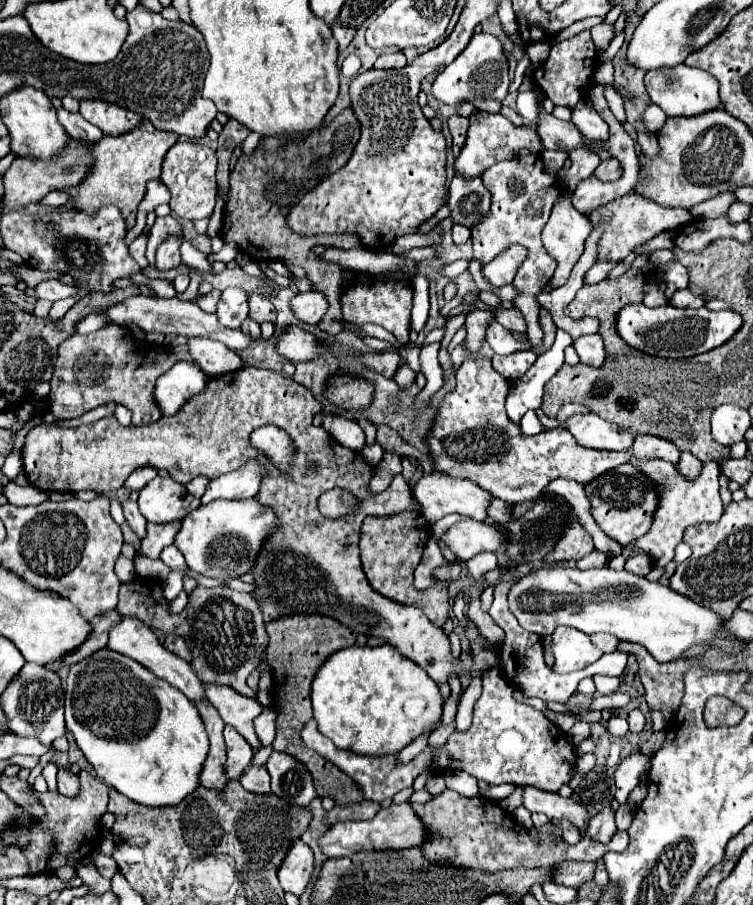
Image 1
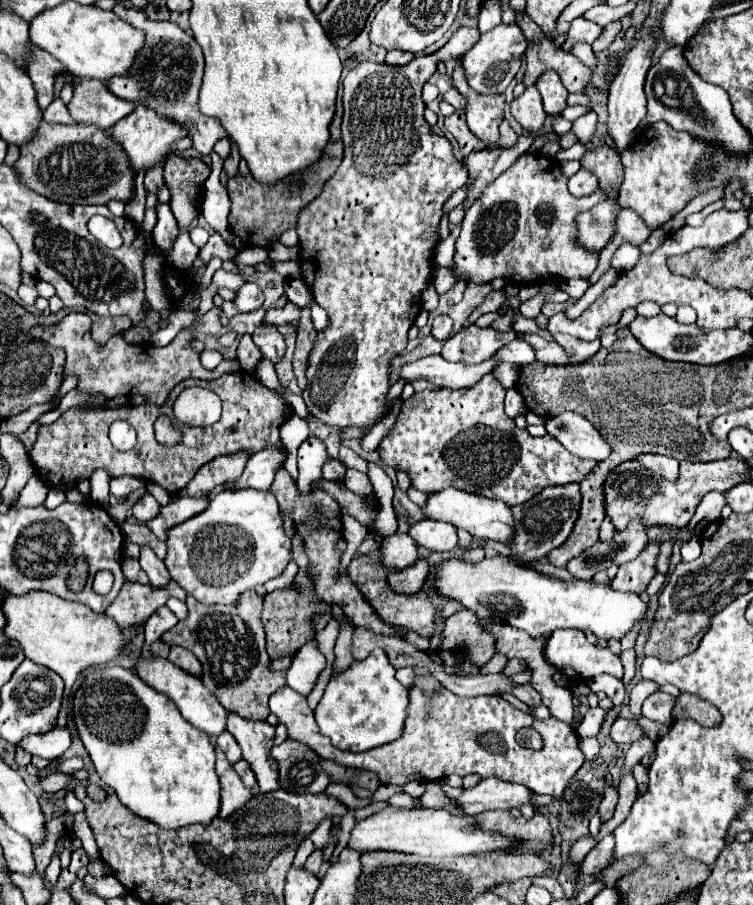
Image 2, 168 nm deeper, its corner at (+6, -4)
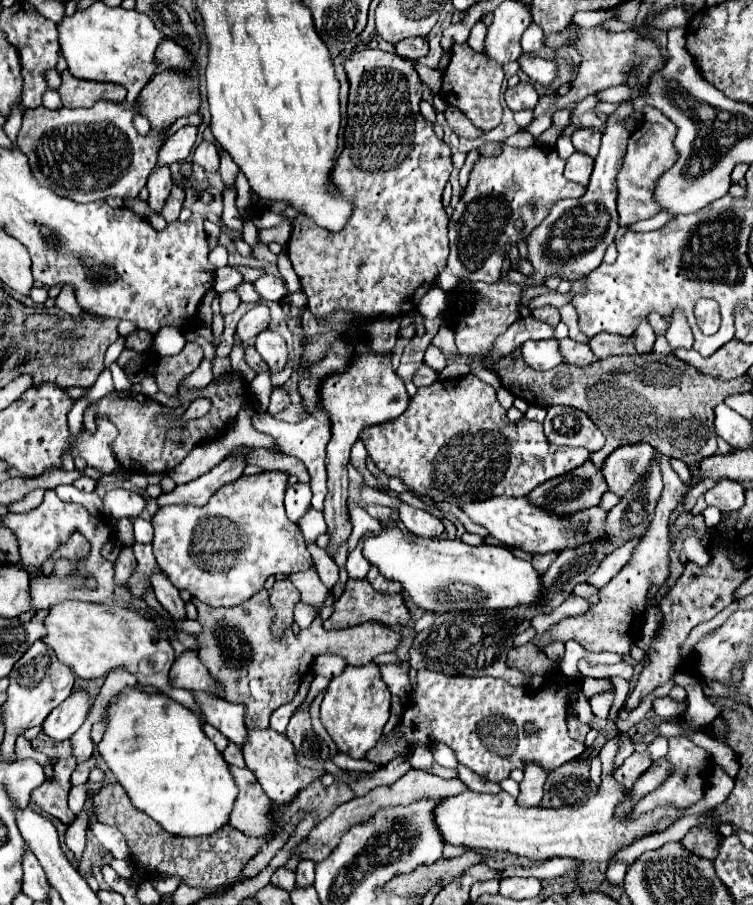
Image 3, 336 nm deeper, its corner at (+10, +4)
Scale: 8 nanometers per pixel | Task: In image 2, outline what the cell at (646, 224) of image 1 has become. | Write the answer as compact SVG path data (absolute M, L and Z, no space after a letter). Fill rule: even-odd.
M531 152L531 154L523 154L523 156L519 156L513 164L511 164L511 168L507 168L505 172L501 172L485 190L483 190L483 196L479 196L479 200L475 200L475 204L471 204L471 208L467 208L467 212L465 212L465 218L463 218L463 222L461 222L461 234L459 234L459 240L455 242L455 256L453 256L453 266L451 266L451 272L455 274L455 278L457 280L463 280L463 282L475 282L475 284L489 284L489 282L493 282L495 278L503 278L503 280L509 280L509 282L523 282L523 284L527 284L527 282L543 282L543 280L547 280L547 278L553 278L553 276L561 276L561 278L589 278L591 274L593 274L593 270L597 268L597 260L599 260L599 256L597 254L589 254L589 252L583 252L577 244L575 244L575 238L571 238L571 236L575 236L575 226L573 226L573 220L575 220L575 216L579 214L579 212L585 212L585 210L591 210L599 200L603 200L603 192L601 190L595 190L591 196L583 196L583 198L575 198L575 196L571 196L569 194L569 190L567 190L567 176L563 174L563 170L561 170L561 166L555 162L555 160L549 160L549 158L545 158L545 156L541 156L541 154L535 154L535 152ZM551 230L571 230L573 234L571 236L563 236L561 238L561 232L559 234L551 234Z

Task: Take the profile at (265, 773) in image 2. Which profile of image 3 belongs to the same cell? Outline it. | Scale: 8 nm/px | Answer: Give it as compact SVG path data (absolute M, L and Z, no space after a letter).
M247 728L247 740L243 744L243 756L245 756L247 768L257 776L257 780L263 786L265 794L277 804L291 802L295 798L295 794L299 790L303 790L303 786L307 786L311 780L325 774L325 772L311 772L311 768L299 766L295 762L291 742L283 734L275 732L273 728L265 728L265 730Z

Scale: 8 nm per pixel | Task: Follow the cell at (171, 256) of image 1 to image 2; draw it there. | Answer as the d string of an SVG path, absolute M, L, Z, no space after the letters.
M157 204L155 210L157 210L157 224L153 228L153 242L157 248L167 250L167 248L171 248L173 240L179 234L177 222L175 222L175 216L173 216L169 204Z

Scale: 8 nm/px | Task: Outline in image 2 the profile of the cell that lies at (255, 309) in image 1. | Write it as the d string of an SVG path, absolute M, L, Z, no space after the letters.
M261 324L257 328L257 332L253 334L253 342L261 350L263 358L271 360L273 364L277 364L285 354L285 340L283 340L283 336L279 334L279 330L275 326Z

